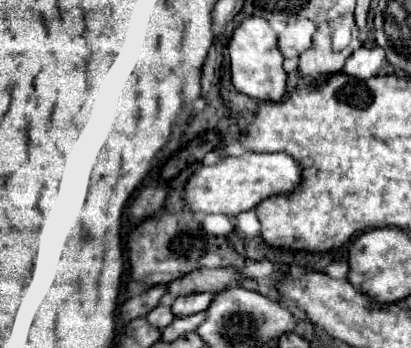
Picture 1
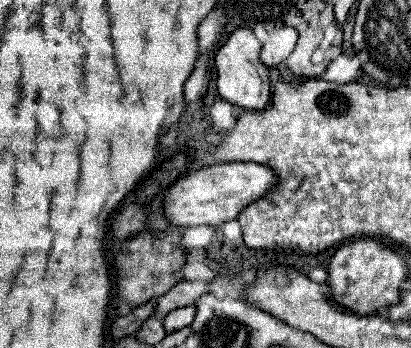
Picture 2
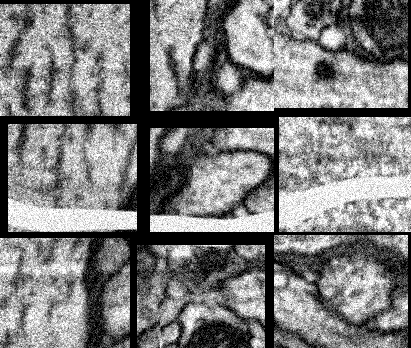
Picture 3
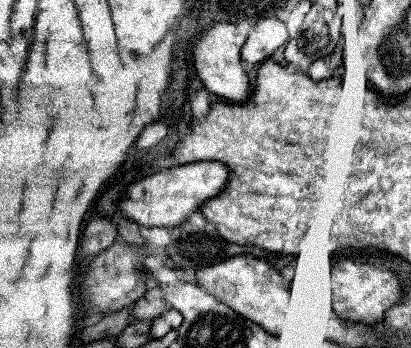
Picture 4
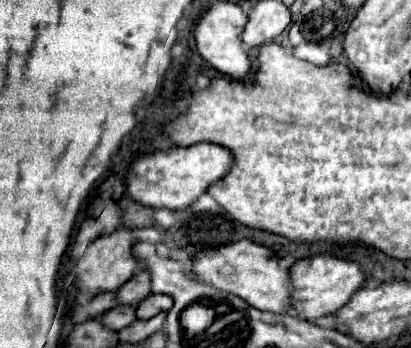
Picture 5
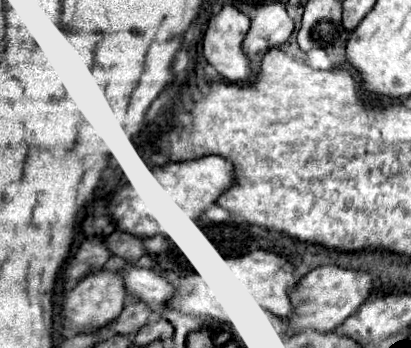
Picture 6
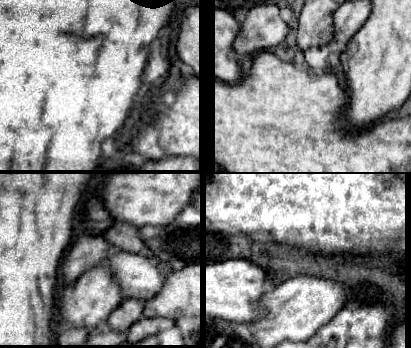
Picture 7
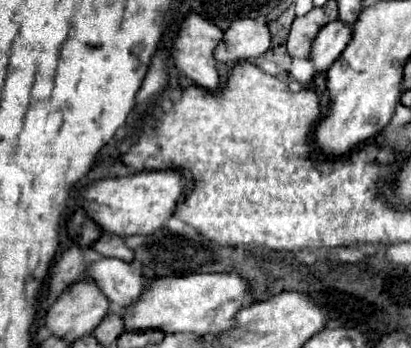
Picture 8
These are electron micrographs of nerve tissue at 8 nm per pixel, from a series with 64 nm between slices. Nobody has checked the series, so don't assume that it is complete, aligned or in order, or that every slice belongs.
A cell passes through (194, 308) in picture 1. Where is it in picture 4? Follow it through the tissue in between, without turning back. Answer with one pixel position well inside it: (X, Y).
(172, 320)

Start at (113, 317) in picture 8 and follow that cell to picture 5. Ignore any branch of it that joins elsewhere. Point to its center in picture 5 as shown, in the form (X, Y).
(133, 293)

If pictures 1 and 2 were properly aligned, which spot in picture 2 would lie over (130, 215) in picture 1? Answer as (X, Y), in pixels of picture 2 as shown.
(120, 229)

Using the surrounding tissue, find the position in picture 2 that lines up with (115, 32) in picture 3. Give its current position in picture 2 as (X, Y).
(124, 32)

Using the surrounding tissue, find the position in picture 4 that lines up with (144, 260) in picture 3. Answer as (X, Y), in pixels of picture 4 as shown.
(133, 227)

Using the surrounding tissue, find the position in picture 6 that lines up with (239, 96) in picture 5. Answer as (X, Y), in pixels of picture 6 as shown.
(249, 107)

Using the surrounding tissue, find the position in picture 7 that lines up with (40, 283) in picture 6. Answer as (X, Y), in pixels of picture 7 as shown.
(49, 269)

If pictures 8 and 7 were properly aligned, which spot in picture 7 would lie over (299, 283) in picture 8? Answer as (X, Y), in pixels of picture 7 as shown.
(305, 269)

